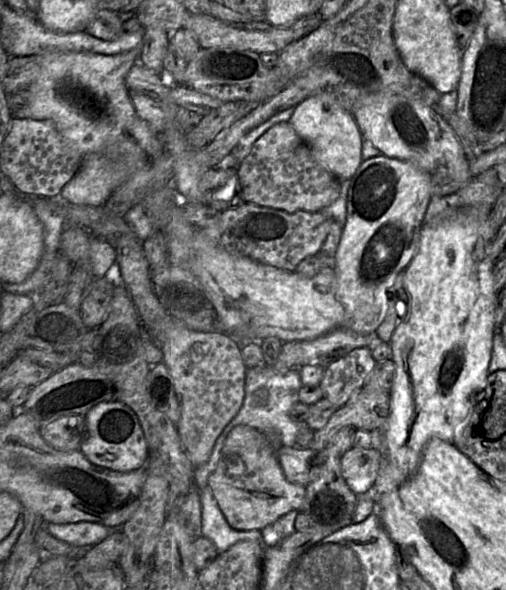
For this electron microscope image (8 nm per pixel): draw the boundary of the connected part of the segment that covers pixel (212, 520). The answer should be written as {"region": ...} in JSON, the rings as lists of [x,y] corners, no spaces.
{"region":[[[209,485],[198,489],[201,504],[201,534],[211,540],[218,552],[242,540],[261,542],[260,530],[236,530],[224,517]]]}

